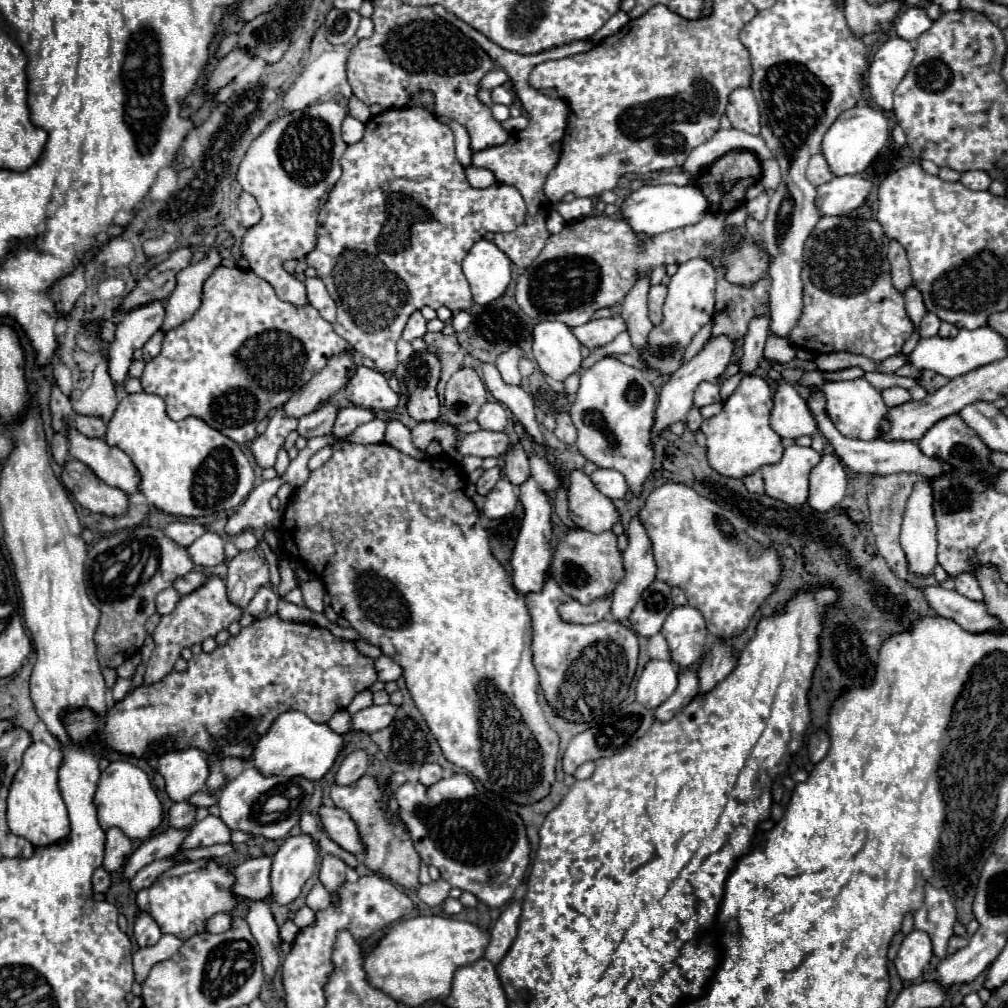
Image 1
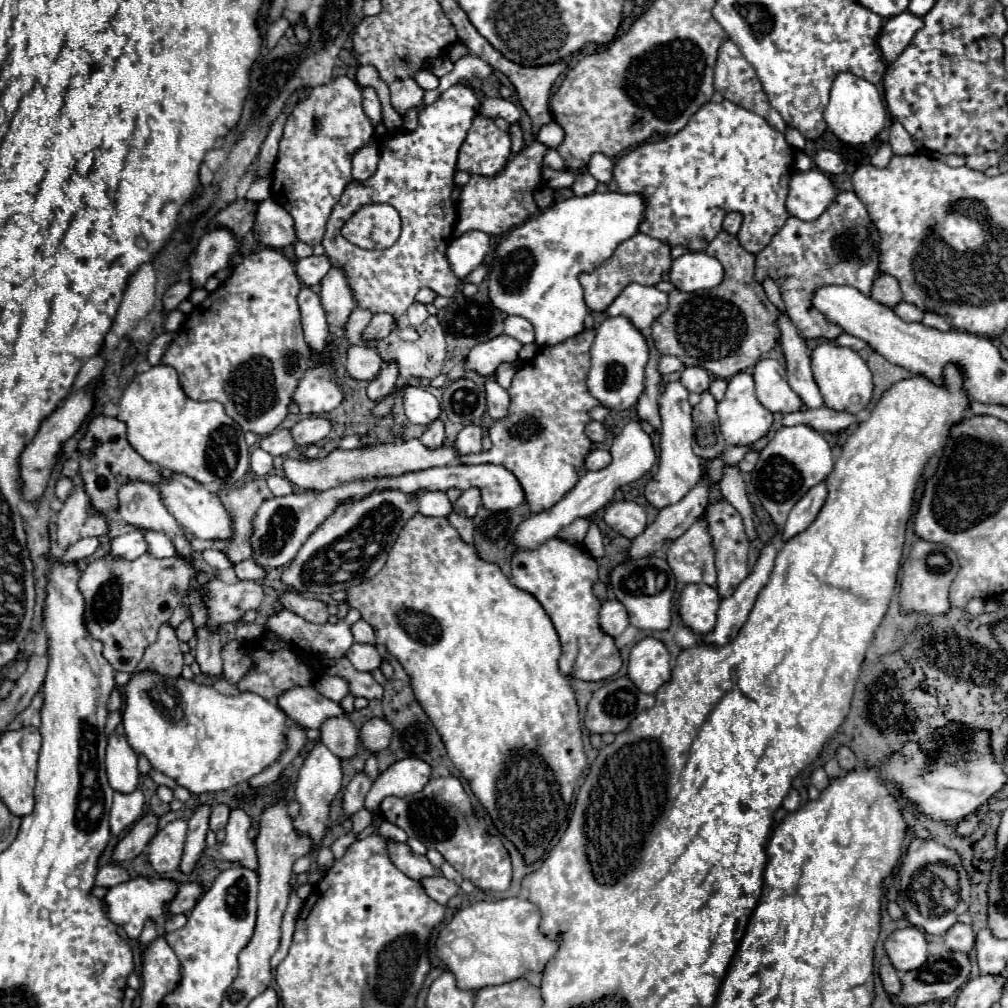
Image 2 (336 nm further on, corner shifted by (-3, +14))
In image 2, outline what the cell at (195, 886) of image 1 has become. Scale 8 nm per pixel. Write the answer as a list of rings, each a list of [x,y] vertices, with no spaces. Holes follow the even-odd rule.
[[[137,875],[125,883],[111,887],[103,899],[107,903],[107,915],[111,917],[111,921],[115,921],[115,925],[121,925],[131,939],[137,939],[145,923],[149,921],[155,921],[157,925],[165,923],[165,907],[171,905],[171,901],[177,895],[177,889],[179,889],[177,881],[173,879],[161,879],[161,877],[149,879],[149,877]]]

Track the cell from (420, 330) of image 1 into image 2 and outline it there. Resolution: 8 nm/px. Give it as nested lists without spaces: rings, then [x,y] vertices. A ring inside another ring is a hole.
[[[413,303],[413,305],[407,309],[407,321],[409,321],[411,325],[421,325],[427,317],[429,317],[429,313],[427,313],[427,309],[425,309],[423,303]]]

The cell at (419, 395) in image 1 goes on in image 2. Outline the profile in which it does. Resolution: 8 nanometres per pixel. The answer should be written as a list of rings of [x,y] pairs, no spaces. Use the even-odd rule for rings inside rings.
[[[435,419],[427,425],[425,433],[421,435],[423,445],[431,445],[431,449],[435,449],[435,445],[441,445],[445,441],[445,429],[443,429],[443,421]]]

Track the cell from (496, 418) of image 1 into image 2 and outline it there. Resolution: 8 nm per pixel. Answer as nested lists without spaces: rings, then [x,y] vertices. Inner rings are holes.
[[[467,425],[457,435],[455,447],[459,449],[459,455],[479,453],[481,451],[481,439],[483,439],[483,427],[479,427],[479,425]]]

